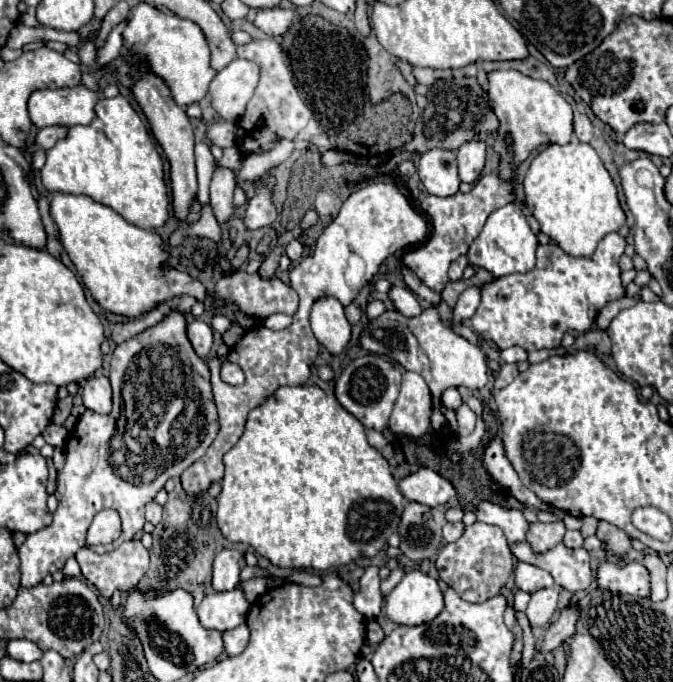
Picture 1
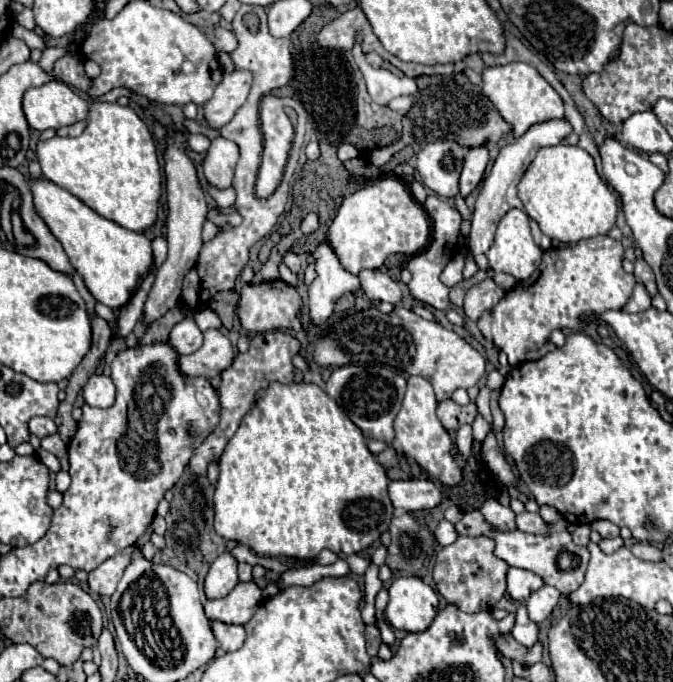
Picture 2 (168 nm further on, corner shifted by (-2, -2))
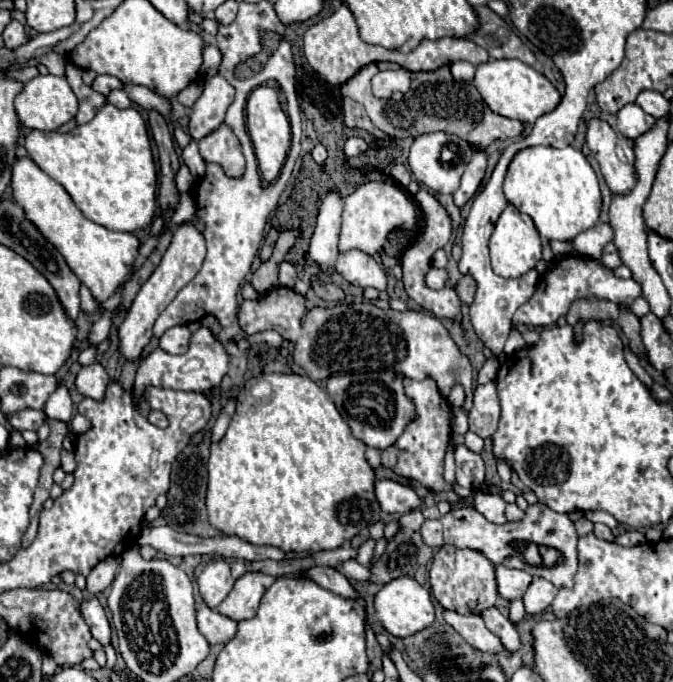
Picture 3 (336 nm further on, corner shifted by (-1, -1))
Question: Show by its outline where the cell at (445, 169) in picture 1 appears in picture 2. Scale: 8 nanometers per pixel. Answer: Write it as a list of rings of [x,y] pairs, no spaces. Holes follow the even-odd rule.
[[[432,142],[418,152],[418,172],[424,186],[438,196],[452,198],[458,194],[458,176],[466,150],[456,142]]]

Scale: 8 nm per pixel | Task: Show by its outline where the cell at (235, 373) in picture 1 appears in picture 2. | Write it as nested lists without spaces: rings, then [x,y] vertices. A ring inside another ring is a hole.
[[[206,330],[202,348],[178,360],[182,374],[206,376],[206,378],[220,374],[232,362],[234,362],[234,348],[222,330]]]

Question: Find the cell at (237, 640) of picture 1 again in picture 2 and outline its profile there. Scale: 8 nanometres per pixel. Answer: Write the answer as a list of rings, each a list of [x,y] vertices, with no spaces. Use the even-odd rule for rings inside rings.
[[[212,622],[212,630],[214,630],[214,636],[216,636],[220,648],[226,650],[226,652],[240,650],[244,640],[246,640],[244,626],[232,626],[232,624],[224,624],[224,622]]]

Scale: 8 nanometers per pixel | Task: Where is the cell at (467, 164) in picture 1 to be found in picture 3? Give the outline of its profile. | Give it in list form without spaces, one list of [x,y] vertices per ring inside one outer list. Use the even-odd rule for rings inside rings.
[[[475,151],[469,165],[467,165],[467,169],[465,169],[465,173],[463,173],[463,177],[461,177],[459,189],[453,193],[457,207],[463,207],[475,195],[475,191],[479,189],[483,177],[485,177],[485,169],[487,169],[485,153]]]

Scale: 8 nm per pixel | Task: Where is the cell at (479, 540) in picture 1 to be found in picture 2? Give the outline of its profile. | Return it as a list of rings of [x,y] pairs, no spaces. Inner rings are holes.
[[[460,536],[454,544],[444,546],[434,564],[434,582],[438,592],[462,612],[490,610],[506,592],[508,564],[494,556],[494,540],[486,536],[466,538]]]

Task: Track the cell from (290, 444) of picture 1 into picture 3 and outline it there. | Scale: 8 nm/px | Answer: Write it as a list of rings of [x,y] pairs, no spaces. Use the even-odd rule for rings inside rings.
[[[261,373],[249,380],[237,395],[237,411],[229,423],[227,433],[223,435],[221,441],[211,443],[211,453],[209,453],[209,463],[207,463],[207,513],[209,513],[209,523],[217,527],[225,535],[237,535],[253,545],[273,545],[283,551],[295,551],[295,553],[309,553],[309,551],[325,551],[325,549],[337,549],[345,541],[351,541],[363,527],[371,527],[381,519],[381,509],[375,499],[375,473],[369,467],[365,459],[365,443],[355,439],[351,435],[349,425],[337,411],[335,403],[323,391],[315,381],[309,377],[301,377],[295,373]]]

